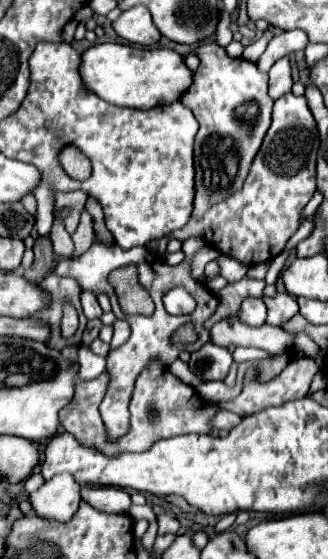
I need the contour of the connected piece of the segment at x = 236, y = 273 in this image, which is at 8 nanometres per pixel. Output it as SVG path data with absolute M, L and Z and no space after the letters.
M226 255L220 256L217 262L220 266L220 275L224 277L228 283L235 283L241 280L246 275L249 268L249 266Z

